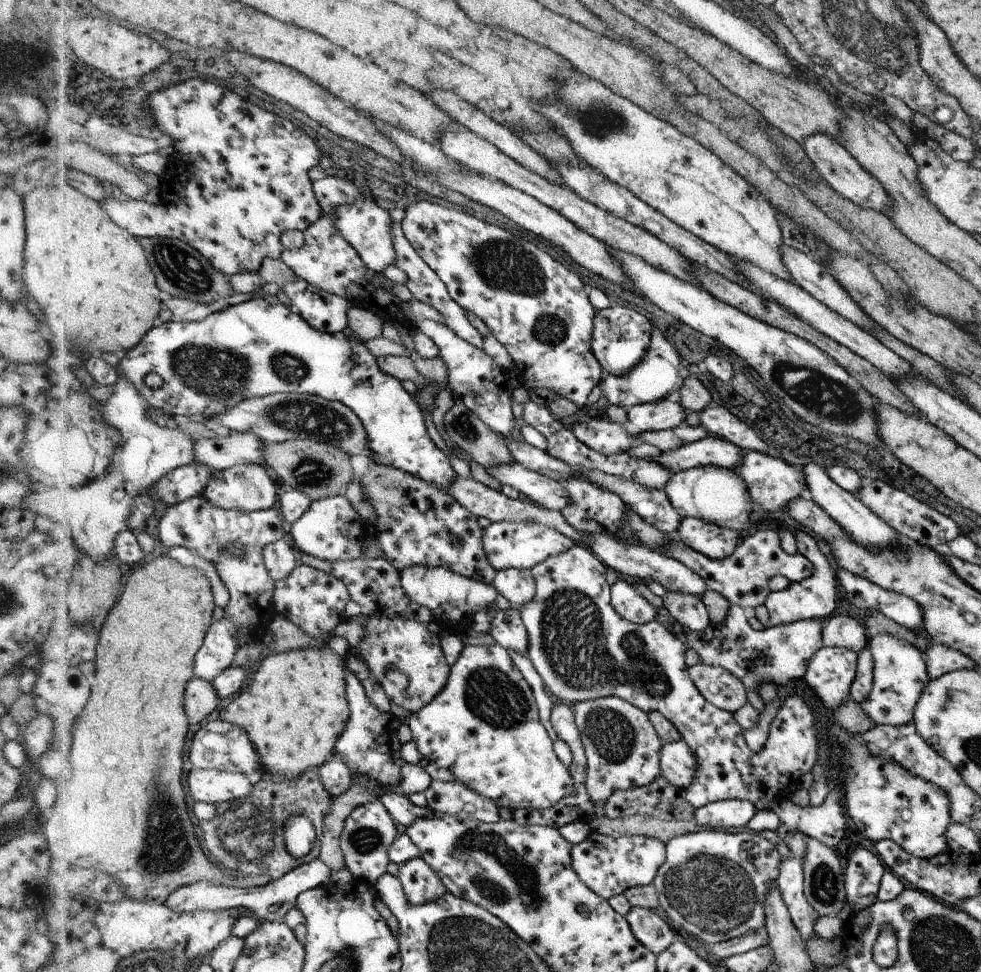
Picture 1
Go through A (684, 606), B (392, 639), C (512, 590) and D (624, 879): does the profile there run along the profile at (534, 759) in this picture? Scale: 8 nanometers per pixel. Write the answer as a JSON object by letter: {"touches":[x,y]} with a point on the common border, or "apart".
{"A":"apart","B":{"touches":[435,696]},"C":"apart","D":"apart"}

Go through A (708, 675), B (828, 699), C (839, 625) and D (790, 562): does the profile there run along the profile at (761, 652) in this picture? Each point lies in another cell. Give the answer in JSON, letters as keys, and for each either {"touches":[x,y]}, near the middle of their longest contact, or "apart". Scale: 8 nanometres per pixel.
{"A":{"touches":[727,671]},"B":{"touches":[811,661]},"C":{"touches":[823,633]},"D":{"touches":[741,606]}}

